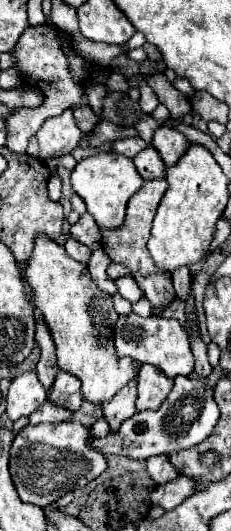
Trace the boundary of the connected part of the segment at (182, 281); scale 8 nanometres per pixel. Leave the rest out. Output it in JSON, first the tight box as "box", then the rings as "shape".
{"box":[172,268,190,304],"shape":[[[178,268],[178,272],[174,272],[172,276],[174,282],[174,290],[176,290],[176,298],[186,304],[186,300],[190,298],[190,270],[188,268]]]}

